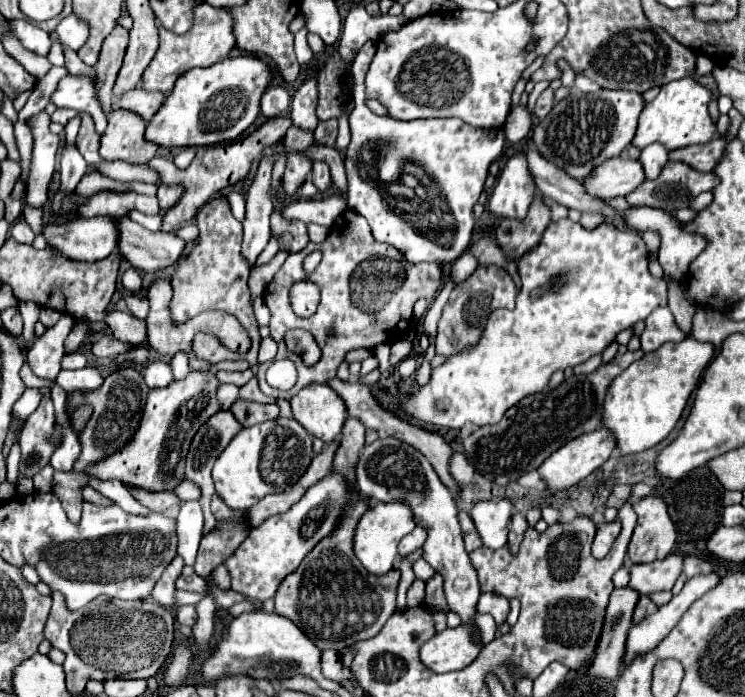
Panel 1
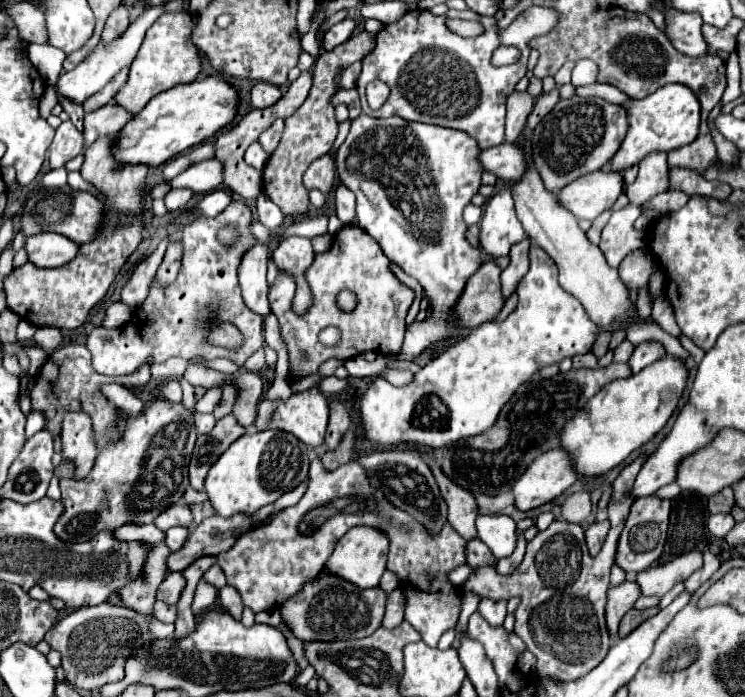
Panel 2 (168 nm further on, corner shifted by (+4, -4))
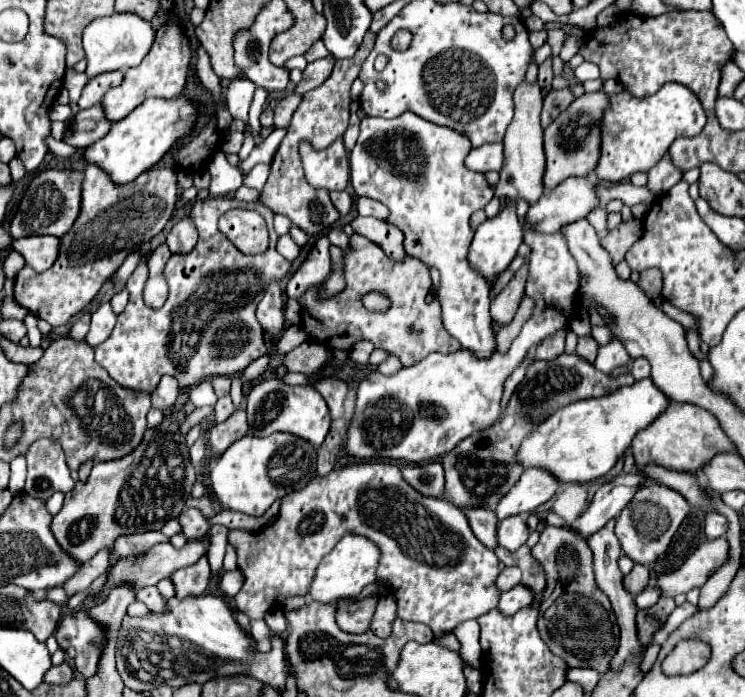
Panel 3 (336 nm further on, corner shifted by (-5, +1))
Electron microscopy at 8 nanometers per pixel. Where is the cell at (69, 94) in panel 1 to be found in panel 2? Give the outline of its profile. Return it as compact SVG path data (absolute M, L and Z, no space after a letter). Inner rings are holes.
M163 4L152 6L150 10L146 10L136 22L132 22L132 24L124 30L124 34L116 36L116 38L110 40L110 42L100 40L100 42L96 44L96 48L94 48L72 72L66 72L66 74L62 74L62 76L58 78L58 94L64 96L64 98L74 100L74 102L78 102L78 104L82 104L86 98L90 98L90 94L94 94L94 92L98 92L102 86L106 86L106 82L110 82L110 80L118 74L118 70L122 70L122 68L126 68L126 66L132 64L132 60L136 58L138 48L140 48L140 44L142 44L142 40L144 40L146 30L148 30L163 13Z

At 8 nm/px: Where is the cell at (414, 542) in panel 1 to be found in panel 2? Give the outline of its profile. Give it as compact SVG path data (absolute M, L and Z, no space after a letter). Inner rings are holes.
M314 460L310 464L310 472L308 472L308 490L304 492L300 502L278 512L270 520L270 524L256 526L256 528L248 530L246 534L240 534L230 550L218 554L218 564L224 570L228 584L240 592L244 606L248 606L254 614L272 610L272 608L280 608L286 600L290 600L294 594L298 594L298 590L302 590L302 586L306 582L314 580L322 572L322 566L326 564L326 558L332 554L338 538L342 538L352 526L370 526L388 536L390 548L388 548L386 570L396 572L396 576L400 578L400 590L406 598L404 620L410 622L422 634L422 640L428 646L436 648L440 636L446 630L454 628L458 622L462 596L460 596L460 590L448 580L448 574L450 574L450 570L466 564L466 542L450 524L444 524L442 532L430 534L426 530L426 526L422 526L414 516L396 508L382 494L382 490L374 488L370 484L366 468L362 464L358 464L356 460L342 464L340 468L336 468L332 472L322 470L322 464L318 460Z

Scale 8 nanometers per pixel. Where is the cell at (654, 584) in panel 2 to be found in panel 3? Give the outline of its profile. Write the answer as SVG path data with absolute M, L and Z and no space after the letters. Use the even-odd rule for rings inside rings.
M723 537L705 541L685 559L677 571L659 575L655 585L671 597L677 593L687 593L693 587L703 587L705 581L727 561L727 551L729 543Z

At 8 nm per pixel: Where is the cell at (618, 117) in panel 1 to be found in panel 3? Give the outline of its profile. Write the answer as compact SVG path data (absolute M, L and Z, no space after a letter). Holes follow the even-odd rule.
M601 91L597 93L585 93L577 97L563 115L557 117L557 121L551 121L551 125L545 129L545 157L547 157L547 169L545 169L545 189L551 191L559 183L563 183L567 177L579 177L595 171L595 165L599 161L599 149L601 149L601 123L603 113L609 109L609 97Z

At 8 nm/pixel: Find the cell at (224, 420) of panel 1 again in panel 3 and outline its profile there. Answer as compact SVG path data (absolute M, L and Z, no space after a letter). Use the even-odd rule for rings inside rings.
M237 409L227 421L217 423L211 431L209 431L209 451L213 457L221 455L231 443L235 443L237 439L245 437L249 431L249 423L247 423L247 413L243 409Z

